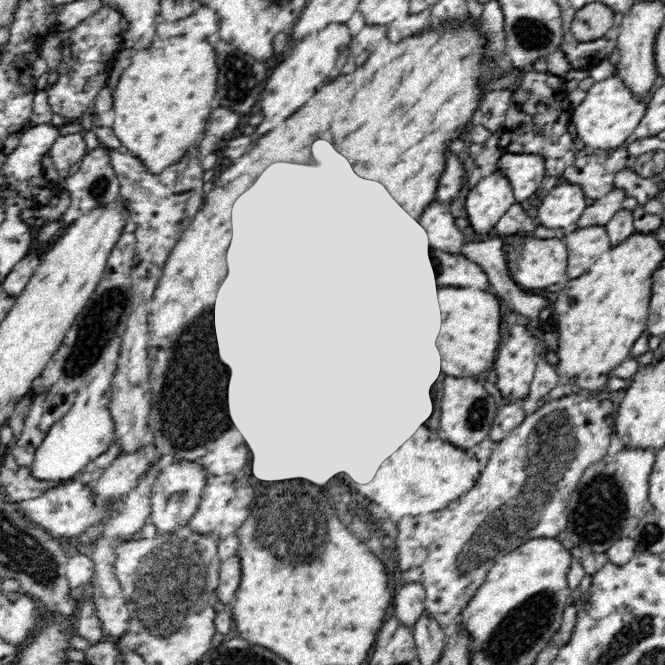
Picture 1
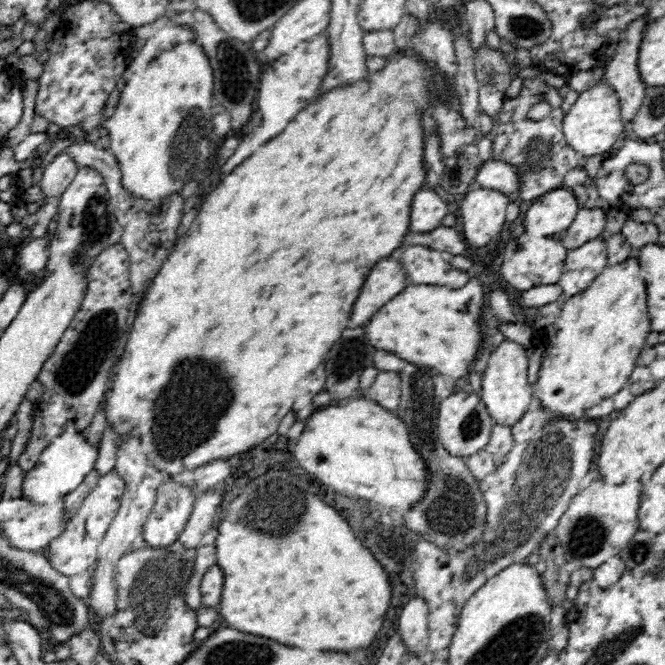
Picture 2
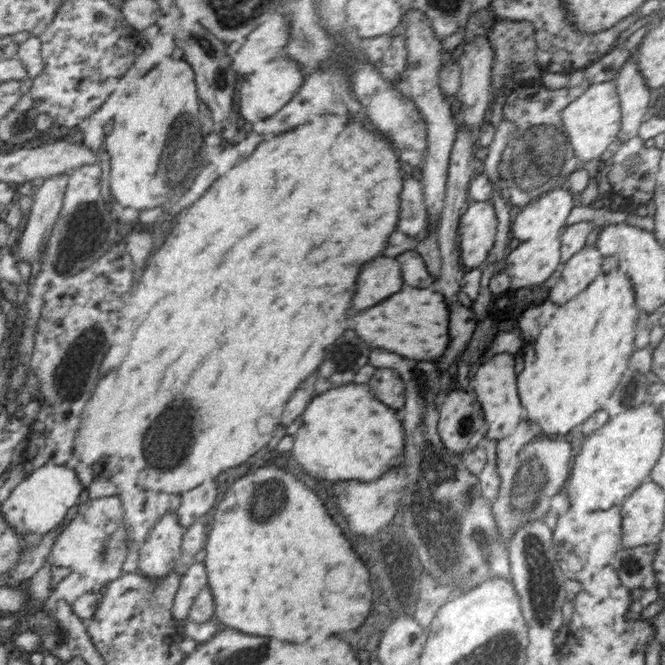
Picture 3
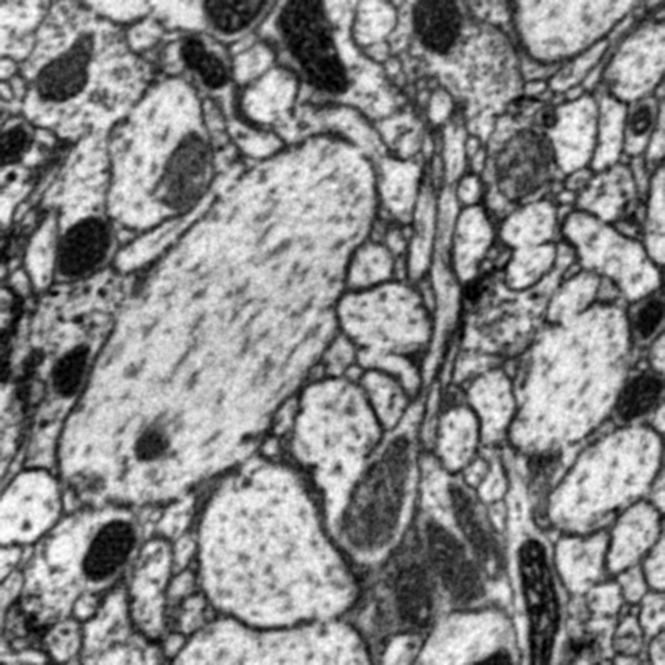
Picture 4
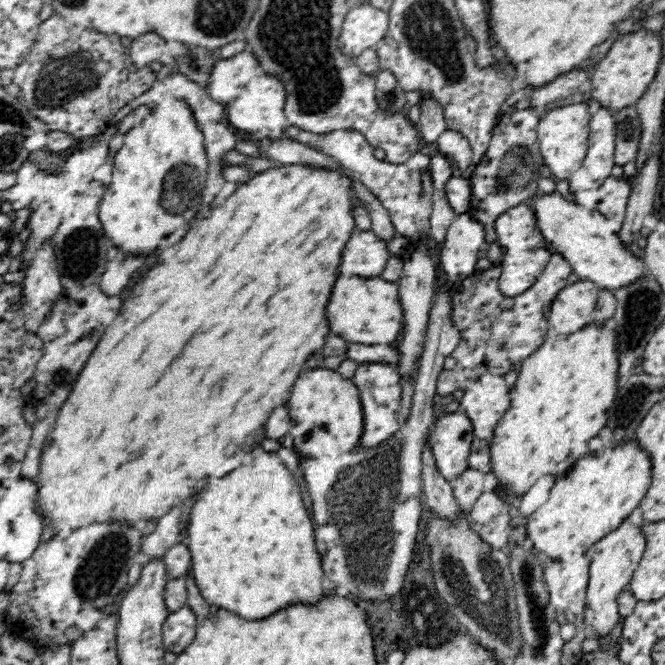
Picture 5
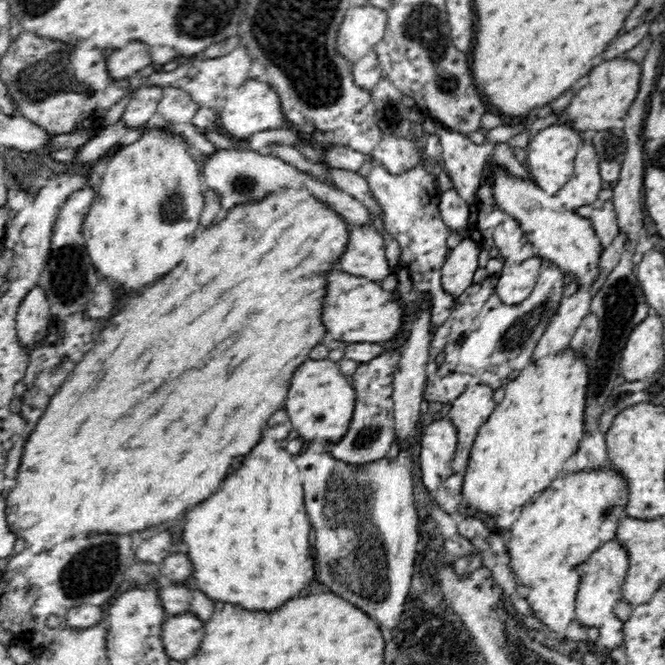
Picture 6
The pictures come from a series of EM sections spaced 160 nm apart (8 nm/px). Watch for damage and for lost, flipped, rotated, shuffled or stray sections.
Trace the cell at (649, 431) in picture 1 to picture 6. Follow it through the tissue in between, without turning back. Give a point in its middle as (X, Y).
(558, 531)

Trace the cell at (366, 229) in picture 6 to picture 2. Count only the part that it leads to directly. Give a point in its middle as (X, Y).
(384, 282)

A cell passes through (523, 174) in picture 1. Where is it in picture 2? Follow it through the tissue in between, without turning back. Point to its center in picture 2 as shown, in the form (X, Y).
(495, 175)

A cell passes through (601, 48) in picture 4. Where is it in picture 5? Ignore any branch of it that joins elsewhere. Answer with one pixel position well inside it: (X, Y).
(567, 84)

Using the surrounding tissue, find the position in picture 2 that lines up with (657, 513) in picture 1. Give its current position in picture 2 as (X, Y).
(652, 522)

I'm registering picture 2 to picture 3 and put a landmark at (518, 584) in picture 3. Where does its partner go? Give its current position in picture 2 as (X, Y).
(524, 584)

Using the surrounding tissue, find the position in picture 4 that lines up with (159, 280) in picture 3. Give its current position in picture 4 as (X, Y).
(166, 282)

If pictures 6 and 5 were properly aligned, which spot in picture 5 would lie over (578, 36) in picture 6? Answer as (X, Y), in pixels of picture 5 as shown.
(584, 20)

